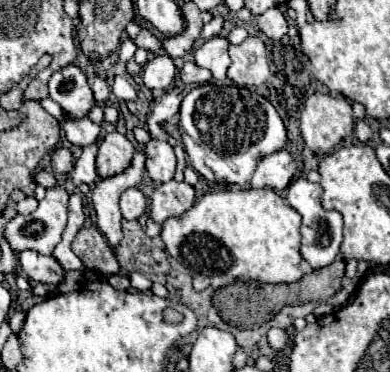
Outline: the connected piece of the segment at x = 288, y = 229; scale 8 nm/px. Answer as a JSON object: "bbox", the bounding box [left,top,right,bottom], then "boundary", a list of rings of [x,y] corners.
{"bbox":[162,189,302,283],"boundary":[[[224,189],[206,193],[184,215],[168,219],[162,225],[162,241],[172,259],[206,277],[226,273],[260,283],[294,283],[302,277],[300,221],[300,213],[274,189]]]}

